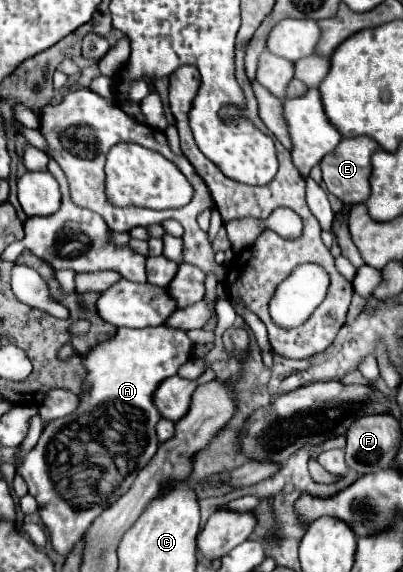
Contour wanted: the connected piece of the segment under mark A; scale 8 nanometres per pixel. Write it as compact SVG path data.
M120 327L116 337L96 345L84 359L88 377L84 381L84 393L80 395L80 409L64 419L50 421L38 441L38 445L16 465L16 473L28 483L30 495L38 501L38 513L48 527L50 541L60 555L68 555L74 543L86 533L92 521L122 497L138 471L154 457L160 441L156 437L156 423L162 419L152 395L158 385L178 373L186 363L186 331L172 327L146 327L128 329Z

